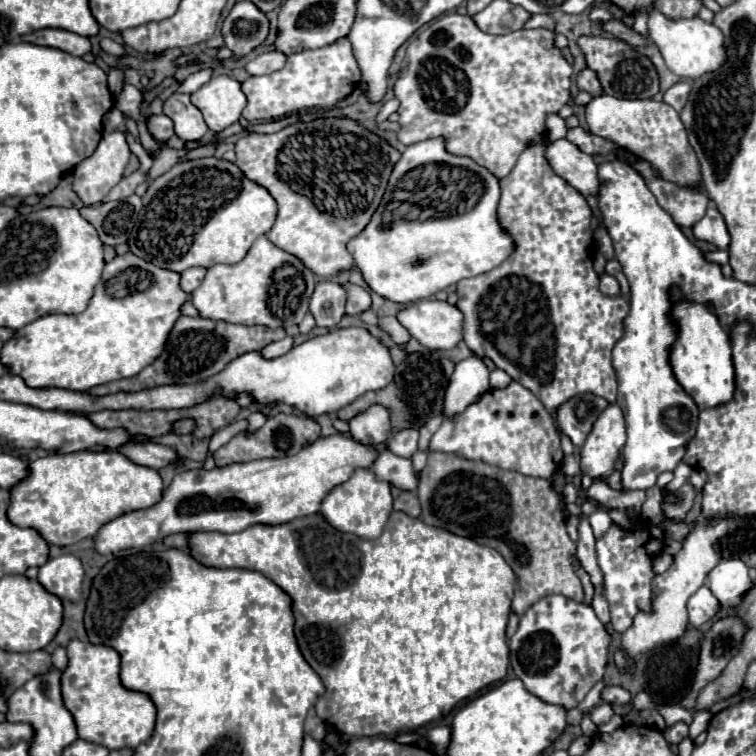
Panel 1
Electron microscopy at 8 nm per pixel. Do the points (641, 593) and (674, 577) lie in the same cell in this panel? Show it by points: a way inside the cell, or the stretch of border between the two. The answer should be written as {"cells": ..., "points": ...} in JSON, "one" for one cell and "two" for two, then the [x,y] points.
{"cells":"two","points":[[622,634],[625,633],[632,626],[634,617],[640,611],[650,610],[654,598],[654,594],[652,591],[652,583],[656,574]]}

